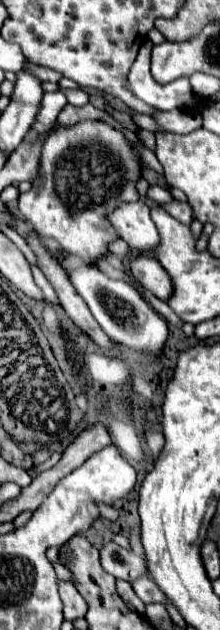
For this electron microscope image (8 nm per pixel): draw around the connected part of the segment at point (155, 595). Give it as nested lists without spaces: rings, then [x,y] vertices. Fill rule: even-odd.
[[[141,578],[133,582],[137,596],[145,602],[145,604],[153,604],[153,602],[165,602],[165,594],[157,588],[157,584],[153,584],[149,578]]]

